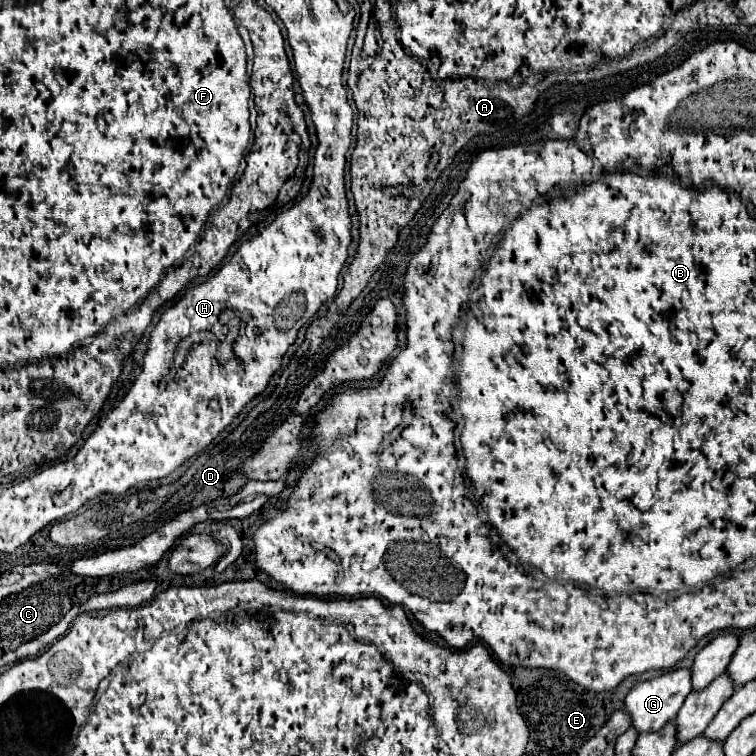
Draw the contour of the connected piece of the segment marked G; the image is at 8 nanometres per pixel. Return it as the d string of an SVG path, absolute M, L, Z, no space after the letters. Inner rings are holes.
M674 669L674 671L662 673L656 679L650 679L650 681L644 681L644 683L638 683L636 687L632 687L632 691L624 699L624 711L630 715L632 727L638 733L660 731L668 721L674 721L678 707L682 707L682 703L690 691L692 691L690 671L688 669Z

